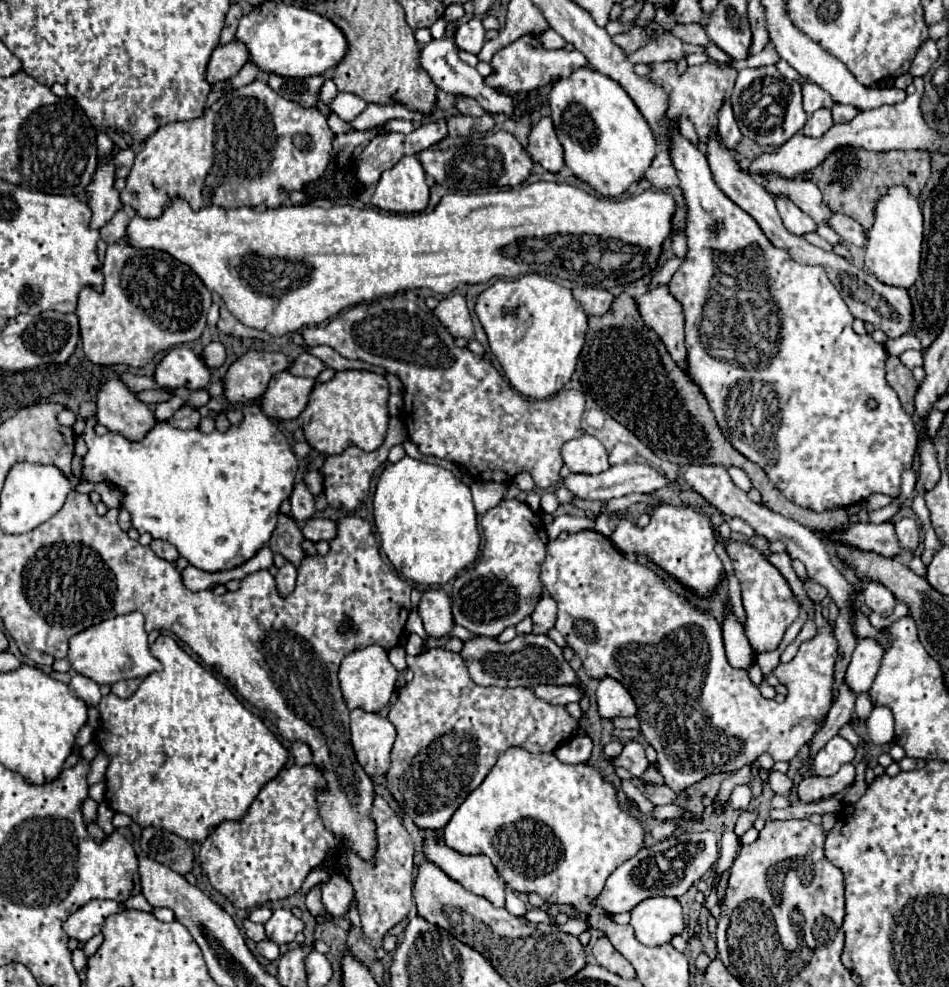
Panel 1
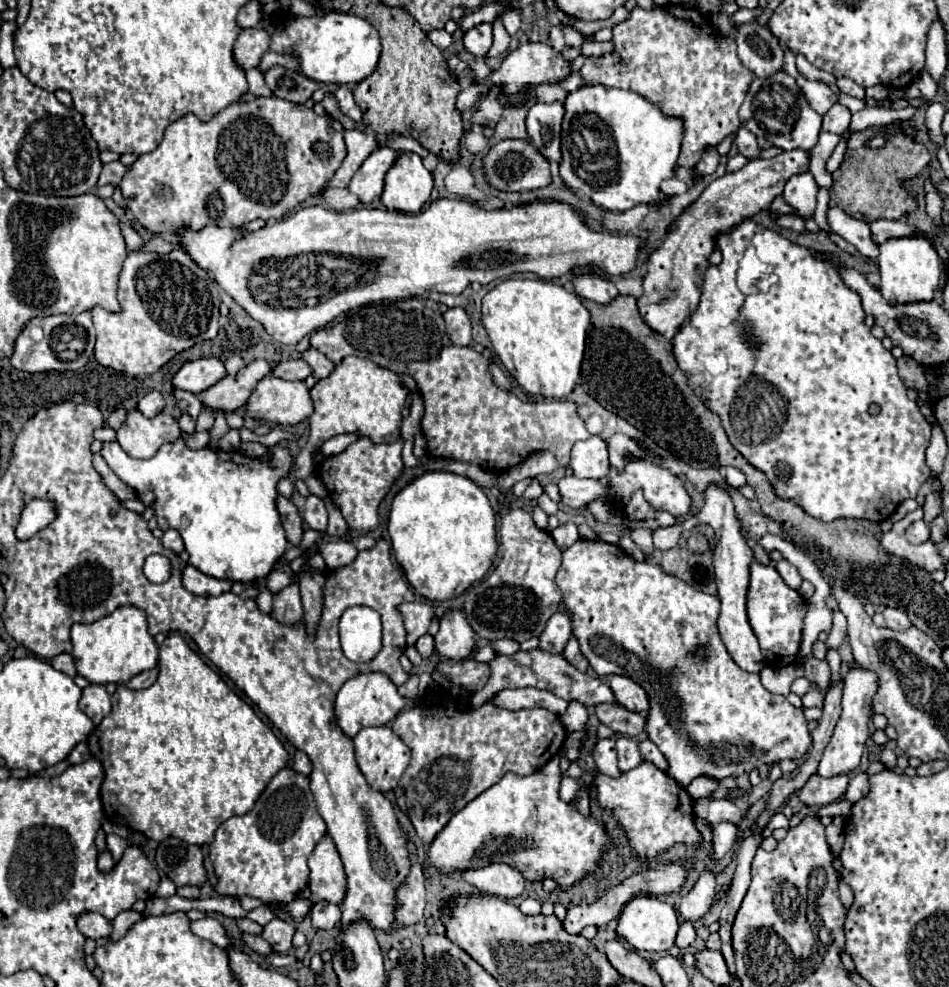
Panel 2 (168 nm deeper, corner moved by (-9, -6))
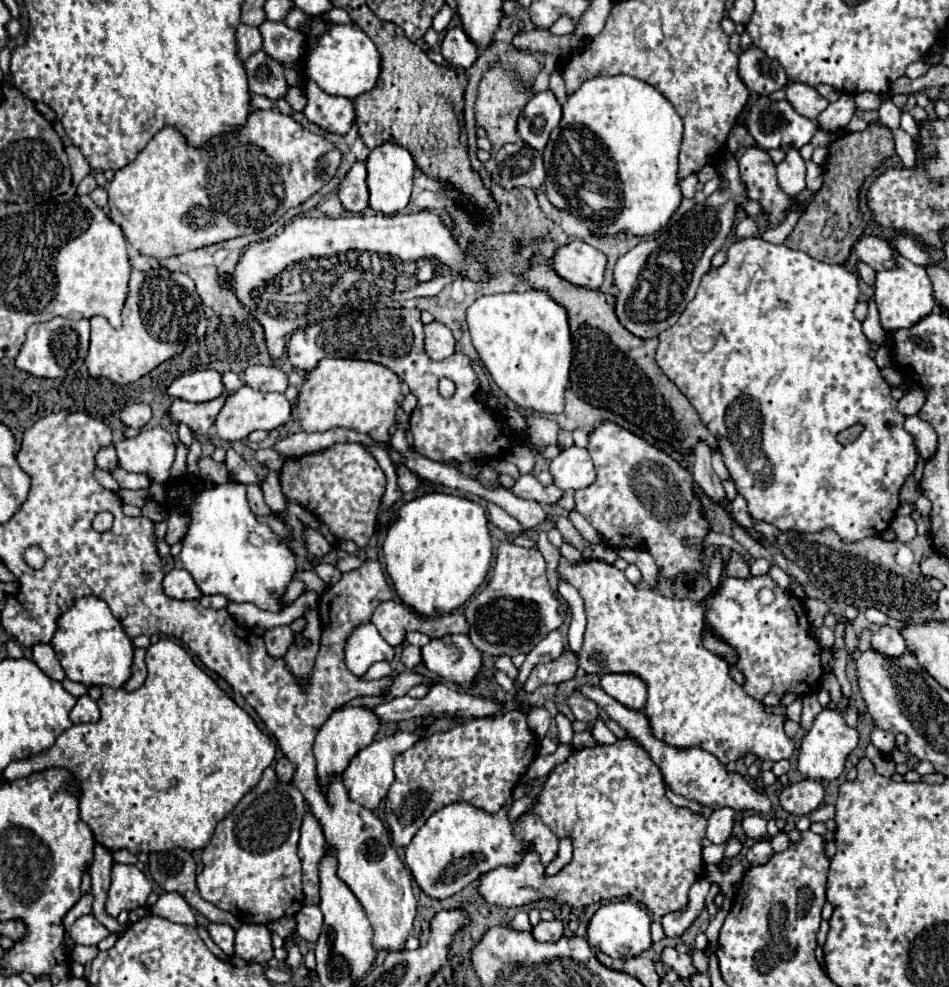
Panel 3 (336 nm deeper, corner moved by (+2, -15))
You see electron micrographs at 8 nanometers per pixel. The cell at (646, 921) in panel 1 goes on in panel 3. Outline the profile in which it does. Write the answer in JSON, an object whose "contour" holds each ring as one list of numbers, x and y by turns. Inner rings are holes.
{"contour":[[617,901,607,903,595,911,587,927,587,941,591,947,603,951,613,959,627,959,641,955,645,949,651,947,651,933,649,933,651,917,645,907,633,901]]}

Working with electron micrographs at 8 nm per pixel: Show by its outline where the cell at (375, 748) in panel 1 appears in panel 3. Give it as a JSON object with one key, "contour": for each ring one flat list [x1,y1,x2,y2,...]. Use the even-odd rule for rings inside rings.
{"contour":[[395,733,391,737,385,737,381,741,373,741,369,747,361,749,353,761,349,763,349,767,343,773,343,785,349,793,349,799,353,799,355,803,363,805,365,809,377,809,377,805,381,803,381,799,387,795,391,783,395,781,393,775,393,761,399,753,403,753,405,749,409,749,413,743,417,741,417,733]]}

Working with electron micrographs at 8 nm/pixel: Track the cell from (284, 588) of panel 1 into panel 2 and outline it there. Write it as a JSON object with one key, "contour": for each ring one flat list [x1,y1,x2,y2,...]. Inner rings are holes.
{"contour":[[298,580,292,582,290,586,286,586,284,590,280,590,274,596,274,610,272,610,274,618,278,622,284,624,294,624,302,618,304,608,302,608,302,600,300,600,300,590,298,590]]}

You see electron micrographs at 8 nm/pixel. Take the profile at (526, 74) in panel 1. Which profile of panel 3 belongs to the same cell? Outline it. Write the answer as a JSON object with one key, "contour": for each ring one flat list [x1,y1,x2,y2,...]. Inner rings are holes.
{"contour":[[357,161,351,167,351,171,345,175,345,179,339,183,339,199,343,207,351,213,361,213,369,207,369,193,367,193,365,177,367,177,365,163]]}

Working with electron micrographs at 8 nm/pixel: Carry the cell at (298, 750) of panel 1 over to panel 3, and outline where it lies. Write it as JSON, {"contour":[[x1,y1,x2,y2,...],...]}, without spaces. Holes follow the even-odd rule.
{"contour":[[281,757,281,759,277,761,277,765,275,765,277,779,281,779,283,783,289,783,289,781,291,781,291,777,293,777,293,771,295,771,293,763,291,763,289,759,285,759,285,757]]}

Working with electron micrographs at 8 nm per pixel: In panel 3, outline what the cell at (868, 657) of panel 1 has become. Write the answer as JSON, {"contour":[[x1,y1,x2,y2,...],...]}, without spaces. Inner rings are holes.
{"contour":[[824,710,813,719,811,729,801,739,799,749,799,771,807,779,833,781,841,775,847,755,857,747,857,731,845,725,845,717,839,711]]}

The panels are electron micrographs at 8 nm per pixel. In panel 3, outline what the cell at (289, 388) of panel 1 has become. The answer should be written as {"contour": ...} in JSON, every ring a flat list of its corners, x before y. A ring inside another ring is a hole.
{"contour":[[243,385,239,391,229,393,225,399,225,407,219,411,213,427,215,433,221,441,225,443,233,443,239,439,247,439,247,435,251,431,257,429,265,429,265,431,273,431,279,425,283,425,291,415,291,403,285,399,285,395,281,393,261,393,251,389,249,385]]}

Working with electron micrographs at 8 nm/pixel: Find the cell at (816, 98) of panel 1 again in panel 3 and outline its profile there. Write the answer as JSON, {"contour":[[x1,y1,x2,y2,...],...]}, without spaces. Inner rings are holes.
{"contour":[[807,83,787,85,787,101,795,107,797,113,801,113,803,117,807,117,811,121,815,121,817,115,829,105,829,101,825,97,821,97,817,93,817,89]]}

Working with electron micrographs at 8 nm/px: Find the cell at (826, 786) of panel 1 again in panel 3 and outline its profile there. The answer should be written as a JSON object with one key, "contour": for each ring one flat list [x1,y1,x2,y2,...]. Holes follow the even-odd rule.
{"contour":[[799,781,781,791,781,807,793,815,809,815,823,803,823,785,819,781]]}

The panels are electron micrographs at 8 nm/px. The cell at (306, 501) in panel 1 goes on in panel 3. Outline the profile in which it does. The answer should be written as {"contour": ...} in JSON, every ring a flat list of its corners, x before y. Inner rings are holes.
{"contour":[[305,527,305,545,313,557,325,557,333,551,331,543,319,531,315,531,311,527]]}

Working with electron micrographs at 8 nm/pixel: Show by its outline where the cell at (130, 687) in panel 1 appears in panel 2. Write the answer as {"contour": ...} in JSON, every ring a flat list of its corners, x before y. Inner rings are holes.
{"contour":[[156,668,154,670,146,670,146,672,140,672,138,676,134,676,126,686,130,690,146,690,156,682,156,678,158,678,158,670]]}

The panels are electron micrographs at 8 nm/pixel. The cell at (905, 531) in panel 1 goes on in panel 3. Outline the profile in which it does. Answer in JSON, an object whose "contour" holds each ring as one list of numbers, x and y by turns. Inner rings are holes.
{"contour":[[895,517,891,529,897,533,897,539,903,543,909,543,917,535,917,525,913,517]]}

